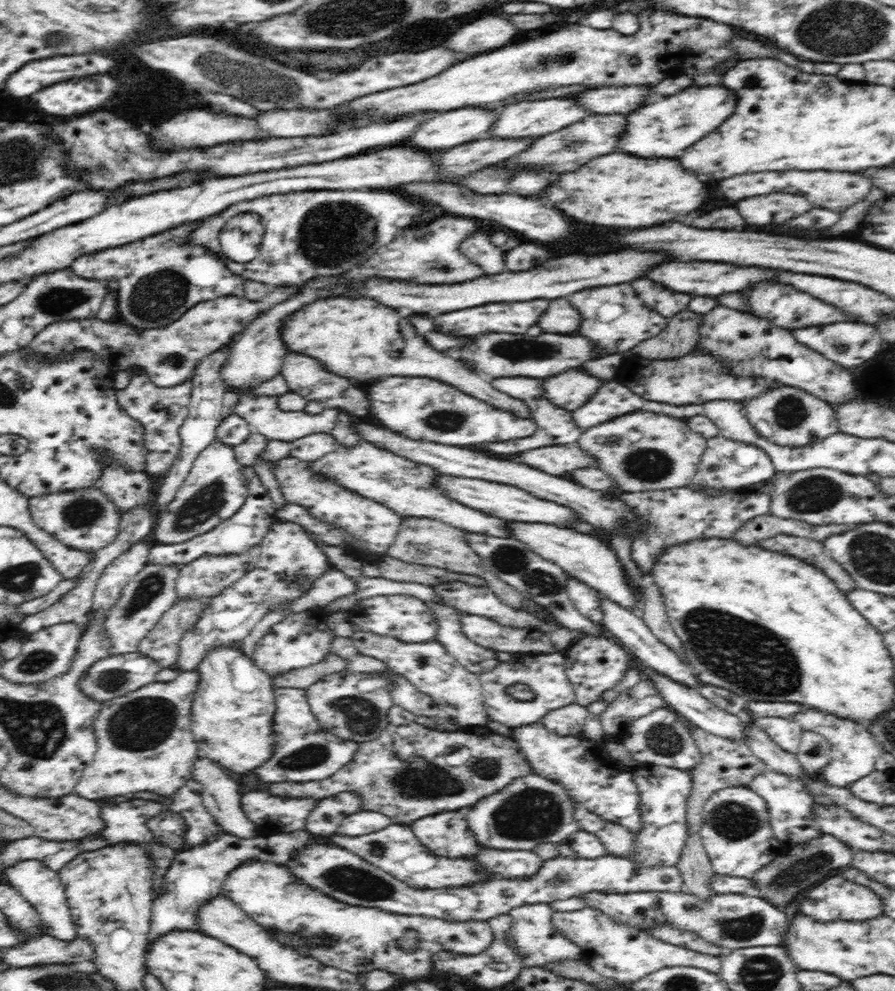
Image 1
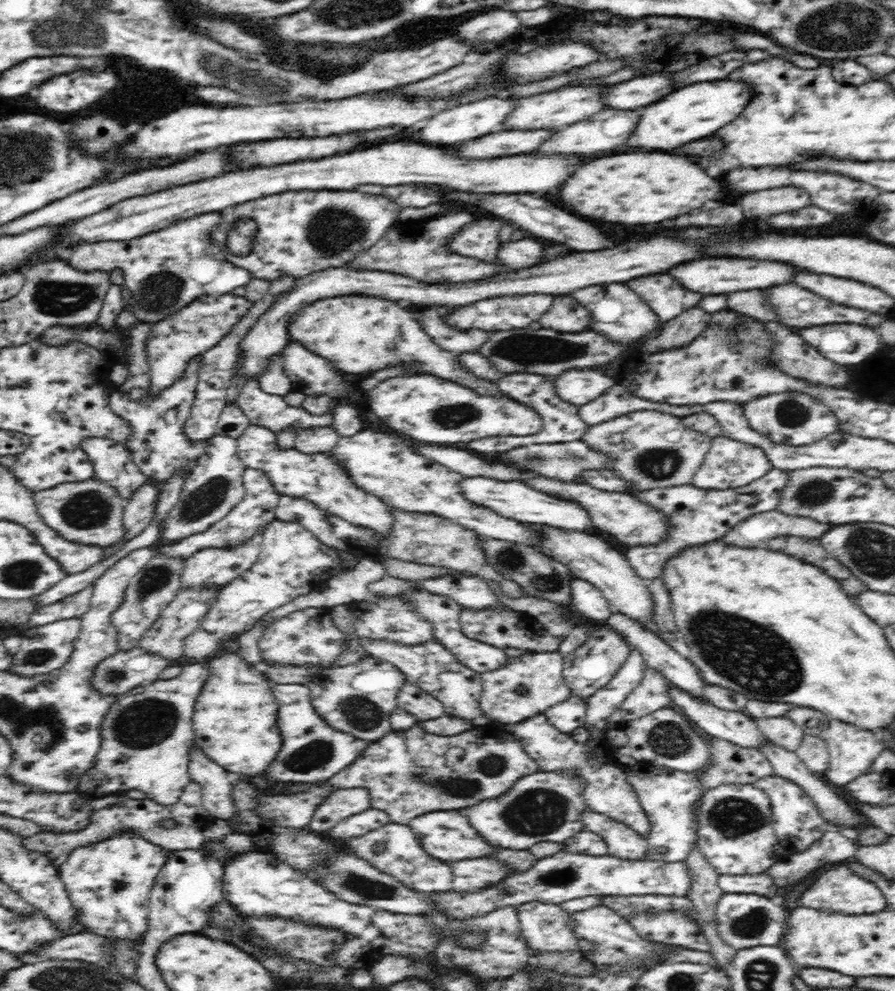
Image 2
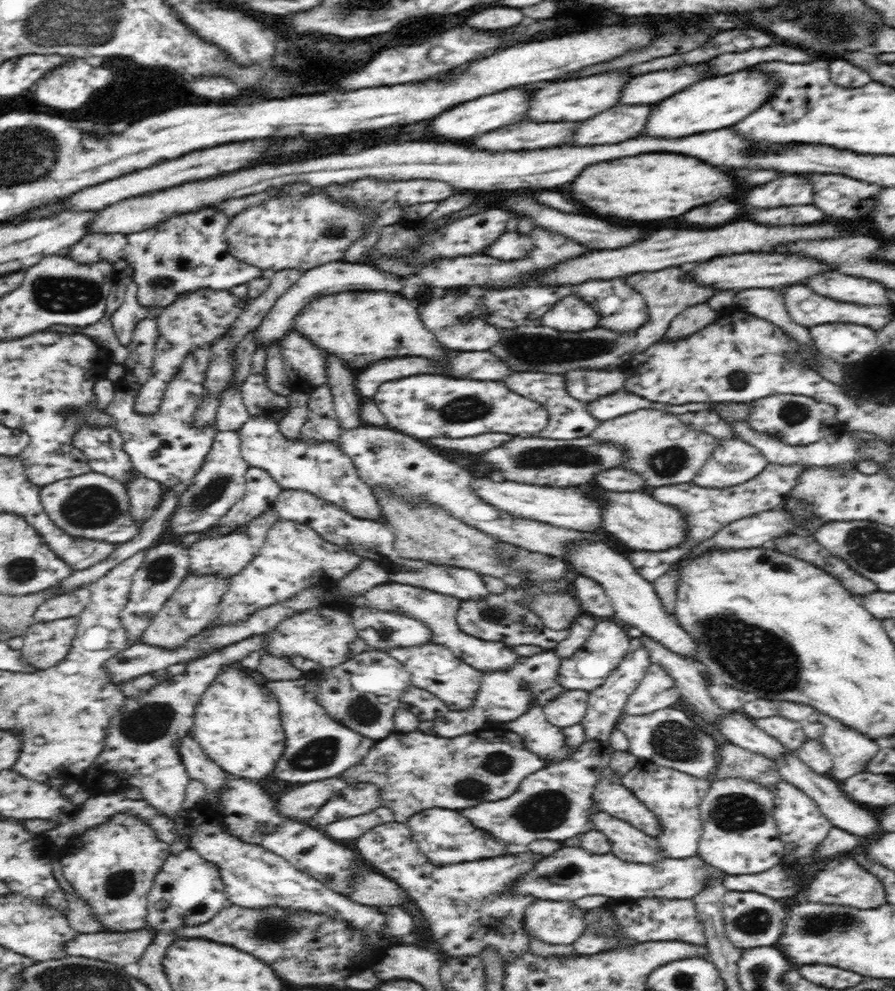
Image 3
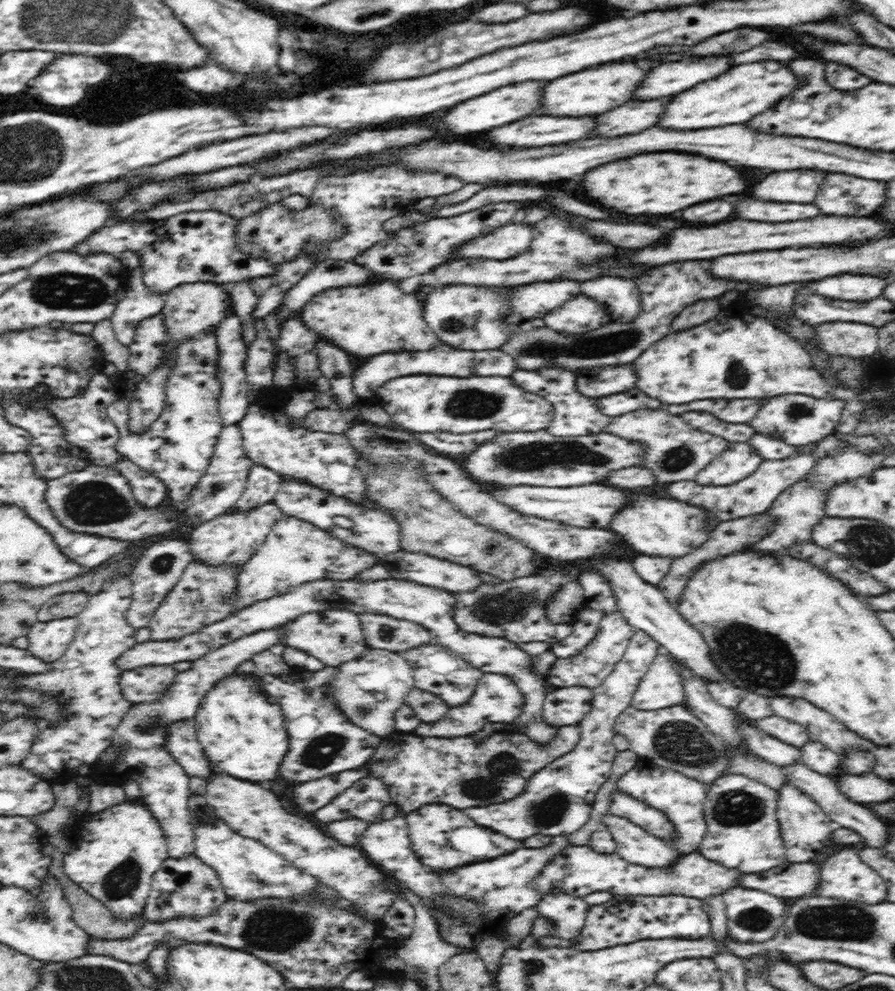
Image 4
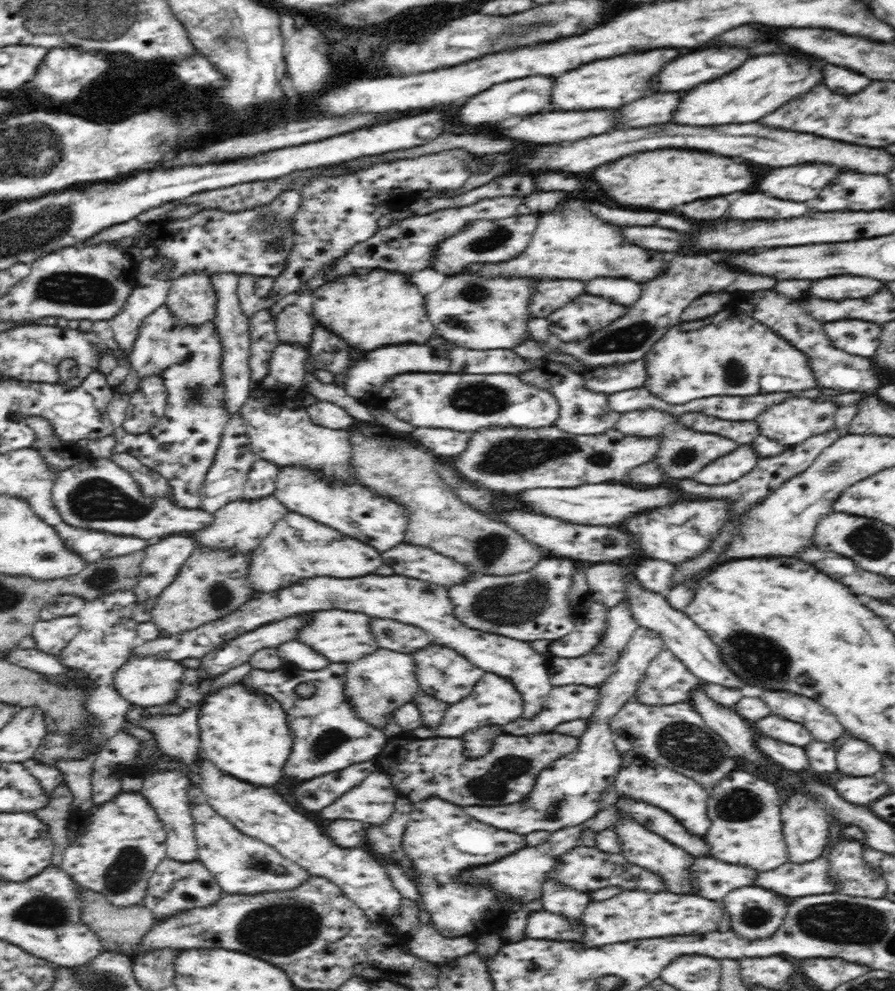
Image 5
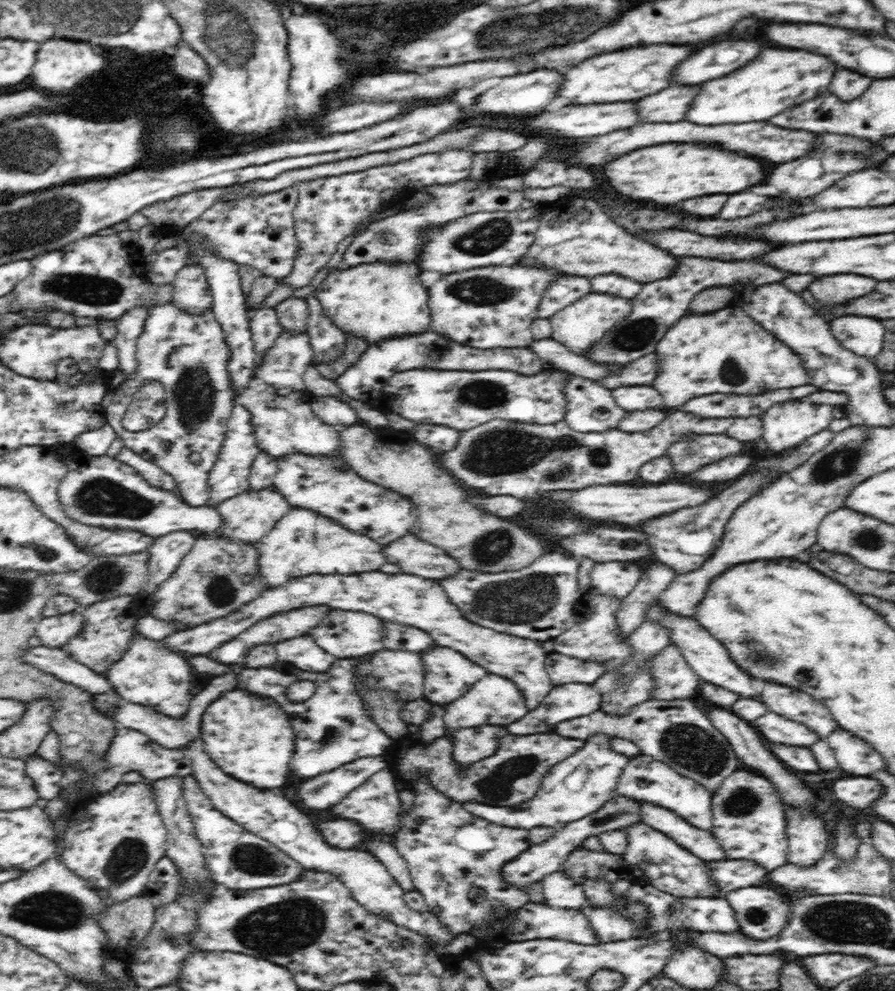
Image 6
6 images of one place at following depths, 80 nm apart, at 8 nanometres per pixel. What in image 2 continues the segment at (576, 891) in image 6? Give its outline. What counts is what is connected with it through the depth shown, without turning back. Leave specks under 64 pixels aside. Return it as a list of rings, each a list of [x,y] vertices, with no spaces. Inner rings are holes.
[[[528,902],[521,904],[517,908],[517,917],[519,920],[519,928],[521,928],[521,935],[529,946],[530,956],[536,952],[568,952],[568,950],[578,949],[578,939],[573,931],[571,920],[569,920],[571,913],[558,904],[541,903],[541,902]]]

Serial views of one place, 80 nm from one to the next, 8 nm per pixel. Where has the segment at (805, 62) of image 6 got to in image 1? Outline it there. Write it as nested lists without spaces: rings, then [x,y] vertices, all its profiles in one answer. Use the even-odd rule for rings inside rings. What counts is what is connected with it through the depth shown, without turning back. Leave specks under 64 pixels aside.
[[[691,84],[674,95],[655,99],[652,104],[648,102],[630,112],[626,132],[620,136],[620,150],[638,158],[674,158],[678,150],[684,150],[702,136],[714,132],[735,111],[736,103],[737,96],[725,85]]]

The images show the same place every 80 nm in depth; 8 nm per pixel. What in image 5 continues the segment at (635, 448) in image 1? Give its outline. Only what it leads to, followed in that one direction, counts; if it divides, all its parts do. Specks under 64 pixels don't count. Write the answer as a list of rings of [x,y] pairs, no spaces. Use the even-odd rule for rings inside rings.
[[[654,408],[650,410],[636,410],[636,412],[626,412],[621,414],[615,422],[614,429],[623,432],[628,436],[661,436],[660,448],[657,450],[656,462],[662,472],[668,478],[694,478],[696,472],[700,472],[706,464],[714,462],[717,458],[734,452],[738,448],[737,442],[717,434],[703,433],[690,428],[684,428],[678,424],[678,420],[672,414],[658,412]]]

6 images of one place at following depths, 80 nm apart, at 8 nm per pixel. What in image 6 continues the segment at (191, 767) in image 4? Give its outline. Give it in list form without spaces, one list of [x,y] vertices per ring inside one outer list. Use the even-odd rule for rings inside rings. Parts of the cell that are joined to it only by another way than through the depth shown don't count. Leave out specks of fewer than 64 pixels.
[[[233,666],[229,671],[226,671],[226,674],[212,677],[212,680],[207,680],[204,683],[206,688],[203,688],[202,691],[194,696],[189,704],[188,710],[180,718],[166,716],[152,707],[147,707],[143,704],[134,704],[128,701],[120,702],[112,712],[108,712],[108,716],[110,716],[119,727],[126,727],[146,734],[146,736],[150,737],[150,740],[153,740],[156,744],[160,744],[160,747],[170,750],[184,749],[189,746],[190,742],[198,740],[198,736],[200,736],[200,718],[202,718],[202,712],[206,710],[206,707],[212,700],[216,700],[216,696],[220,696],[222,692],[232,690],[232,688],[236,686],[238,674],[240,674],[240,670],[245,667],[246,666]]]

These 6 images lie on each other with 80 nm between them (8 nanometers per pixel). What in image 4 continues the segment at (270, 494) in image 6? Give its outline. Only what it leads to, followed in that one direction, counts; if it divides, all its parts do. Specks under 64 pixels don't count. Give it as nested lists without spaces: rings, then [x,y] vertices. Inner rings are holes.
[[[274,502],[239,512],[235,508],[192,529],[188,540],[193,560],[204,564],[233,564],[242,566],[260,548],[272,527],[284,516]]]

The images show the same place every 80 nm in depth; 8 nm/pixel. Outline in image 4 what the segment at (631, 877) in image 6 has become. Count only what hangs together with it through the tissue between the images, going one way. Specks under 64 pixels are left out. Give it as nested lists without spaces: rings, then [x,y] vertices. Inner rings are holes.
[[[568,845],[562,852],[553,856],[544,868],[533,880],[533,887],[540,891],[542,895],[553,893],[566,893],[574,897],[584,897],[594,892],[609,892],[612,895],[623,896],[686,896],[689,898],[710,898],[710,896],[723,895],[729,888],[737,886],[737,880],[744,874],[737,870],[730,870],[721,864],[712,862],[704,858],[699,852],[682,855],[669,867],[648,868],[639,864],[630,864],[621,856],[614,853],[600,854],[592,850],[589,846]]]

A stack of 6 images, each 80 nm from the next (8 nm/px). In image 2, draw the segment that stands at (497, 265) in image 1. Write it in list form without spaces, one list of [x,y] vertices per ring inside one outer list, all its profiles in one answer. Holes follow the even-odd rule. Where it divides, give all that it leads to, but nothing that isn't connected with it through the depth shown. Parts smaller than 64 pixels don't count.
[[[486,215],[482,220],[476,219],[468,228],[462,226],[450,242],[450,250],[462,256],[483,260],[488,264],[496,264],[498,254],[498,230],[502,226],[502,220],[495,216]]]

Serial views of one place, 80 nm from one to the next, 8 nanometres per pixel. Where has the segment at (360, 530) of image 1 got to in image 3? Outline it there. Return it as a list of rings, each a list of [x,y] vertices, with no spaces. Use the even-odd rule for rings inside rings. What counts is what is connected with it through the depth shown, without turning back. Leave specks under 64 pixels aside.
[[[268,412],[251,416],[238,431],[242,458],[251,466],[261,468],[280,485],[282,490],[302,490],[319,496],[327,503],[343,508],[354,518],[386,520],[371,487],[364,484],[352,459],[341,449],[337,440],[305,442],[301,437],[288,440]]]

